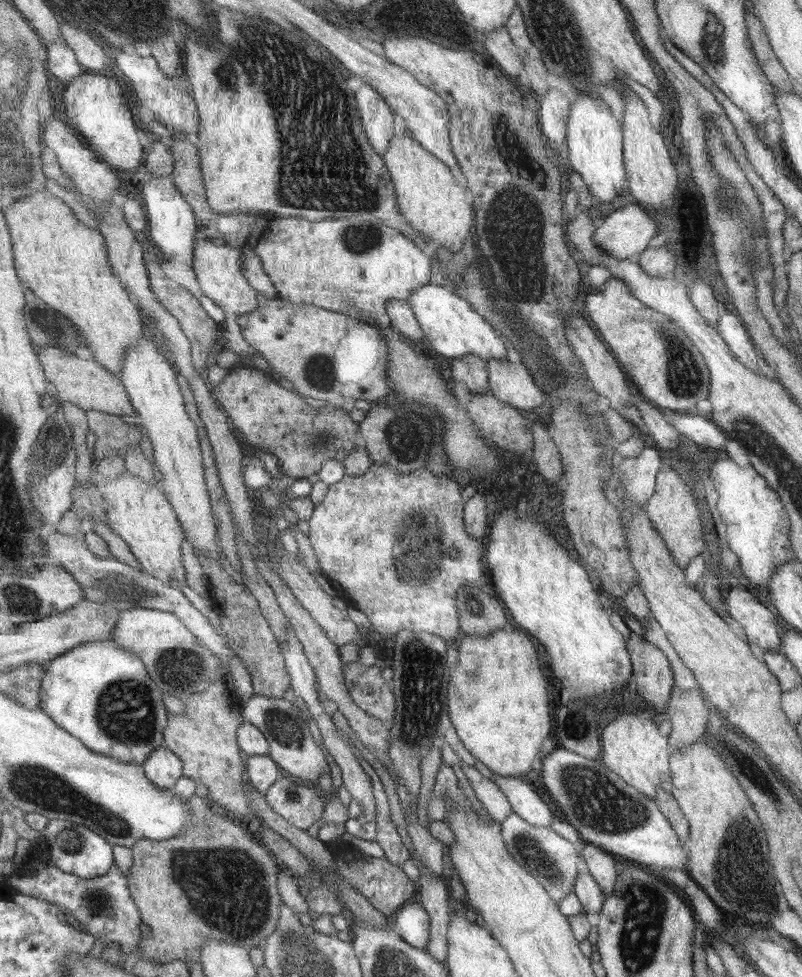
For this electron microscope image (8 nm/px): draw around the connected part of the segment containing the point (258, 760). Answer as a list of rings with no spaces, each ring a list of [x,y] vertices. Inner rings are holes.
[[[247,756],[247,780],[261,794],[267,794],[285,776],[287,770],[283,770],[271,756]]]

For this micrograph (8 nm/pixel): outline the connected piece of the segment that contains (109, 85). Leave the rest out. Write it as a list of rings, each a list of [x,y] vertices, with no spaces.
[[[83,74],[75,78],[65,90],[65,108],[67,108],[67,122],[87,138],[91,150],[103,158],[105,164],[111,168],[141,168],[145,164],[145,148],[135,134],[135,120],[131,108],[125,104],[125,96],[121,90],[123,78],[109,78],[99,74]]]

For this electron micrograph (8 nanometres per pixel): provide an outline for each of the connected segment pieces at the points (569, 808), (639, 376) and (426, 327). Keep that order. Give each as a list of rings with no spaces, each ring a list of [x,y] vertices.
[[[557,748],[549,756],[545,752],[543,784],[567,822],[579,832],[581,842],[591,842],[643,866],[687,870],[685,862],[691,862],[687,846],[681,842],[673,822],[663,814],[657,800],[627,784],[601,760],[589,760],[569,748]]]
[[[613,278],[607,282],[605,292],[589,294],[585,300],[587,312],[599,334],[603,334],[603,340],[615,350],[623,370],[647,402],[659,408],[689,412],[691,408],[697,408],[699,400],[711,396],[711,368],[705,364],[707,360],[687,330],[641,302],[625,280]]]
[[[435,284],[423,286],[415,290],[409,302],[395,298],[389,302],[387,314],[391,314],[393,328],[401,332],[407,340],[411,340],[411,344],[415,342],[425,344],[425,340],[429,340],[437,354],[443,354],[451,360],[463,358],[467,354],[477,354],[485,358],[485,362],[493,358],[509,360],[509,356],[513,356],[507,338],[491,322],[479,316],[479,312],[475,312],[475,306],[467,298],[445,286],[435,286]]]

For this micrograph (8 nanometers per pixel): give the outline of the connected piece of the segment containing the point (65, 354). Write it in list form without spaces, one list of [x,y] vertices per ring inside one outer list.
[[[41,346],[39,358],[43,362],[43,368],[47,370],[49,382],[57,388],[55,402],[63,402],[63,404],[73,402],[79,408],[83,408],[85,412],[97,410],[97,412],[105,412],[105,414],[113,414],[113,416],[121,416],[121,414],[137,416],[137,410],[131,402],[131,394],[127,392],[123,378],[115,376],[99,362],[83,360],[83,358],[75,356],[75,352],[59,348],[59,346]]]

